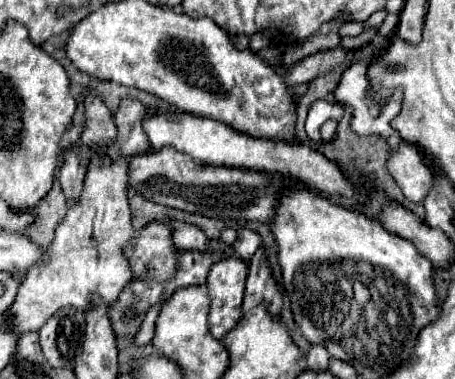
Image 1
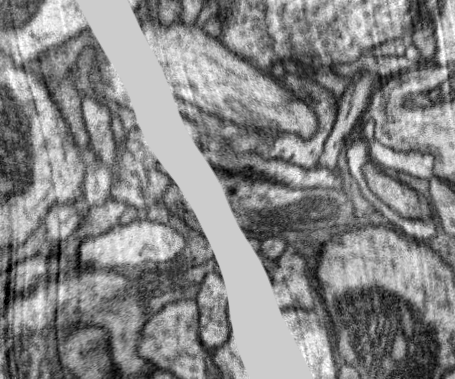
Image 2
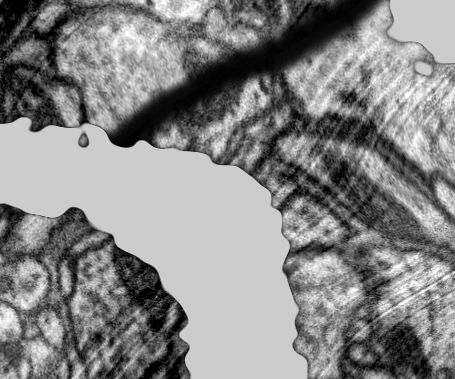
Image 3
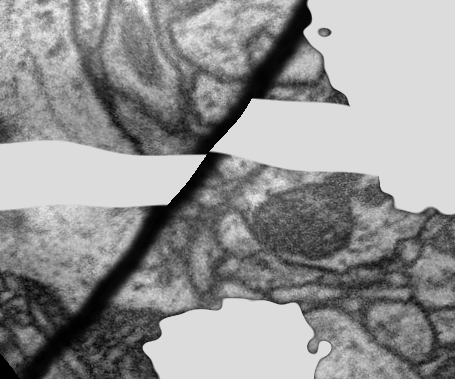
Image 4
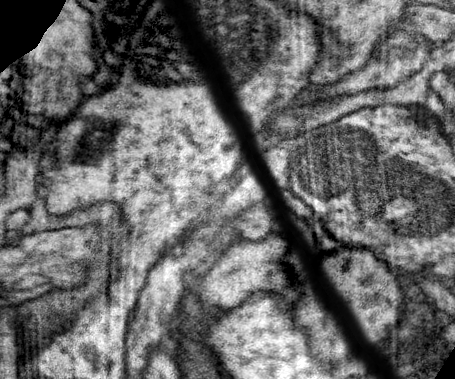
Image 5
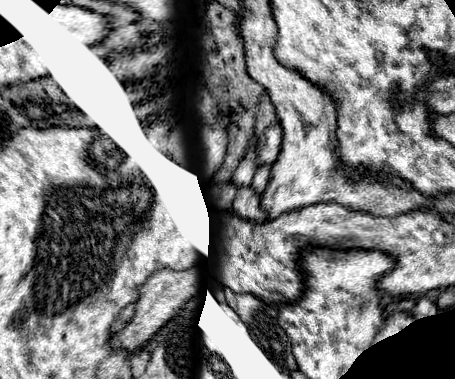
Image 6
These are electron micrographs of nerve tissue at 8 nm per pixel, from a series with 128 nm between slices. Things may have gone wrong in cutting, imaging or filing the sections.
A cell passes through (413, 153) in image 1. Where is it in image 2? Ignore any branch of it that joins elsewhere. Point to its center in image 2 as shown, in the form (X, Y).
(453, 209)

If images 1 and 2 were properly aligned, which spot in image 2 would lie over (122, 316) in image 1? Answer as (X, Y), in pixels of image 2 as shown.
(92, 334)

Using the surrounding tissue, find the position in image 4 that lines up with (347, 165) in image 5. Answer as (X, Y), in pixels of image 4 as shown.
(325, 222)

